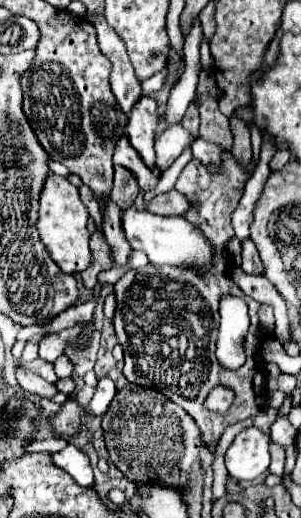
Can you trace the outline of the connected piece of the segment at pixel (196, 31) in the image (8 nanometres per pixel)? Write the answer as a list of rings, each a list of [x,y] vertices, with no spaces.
[[[195,21],[193,27],[191,27],[189,37],[185,39],[185,47],[183,47],[185,71],[183,71],[179,83],[171,89],[171,95],[167,99],[167,111],[163,115],[167,127],[169,125],[181,125],[181,119],[183,119],[189,103],[195,97],[197,83],[199,83],[199,73],[201,73],[201,63],[199,63],[199,43],[201,43],[201,37],[203,37],[201,23]]]

